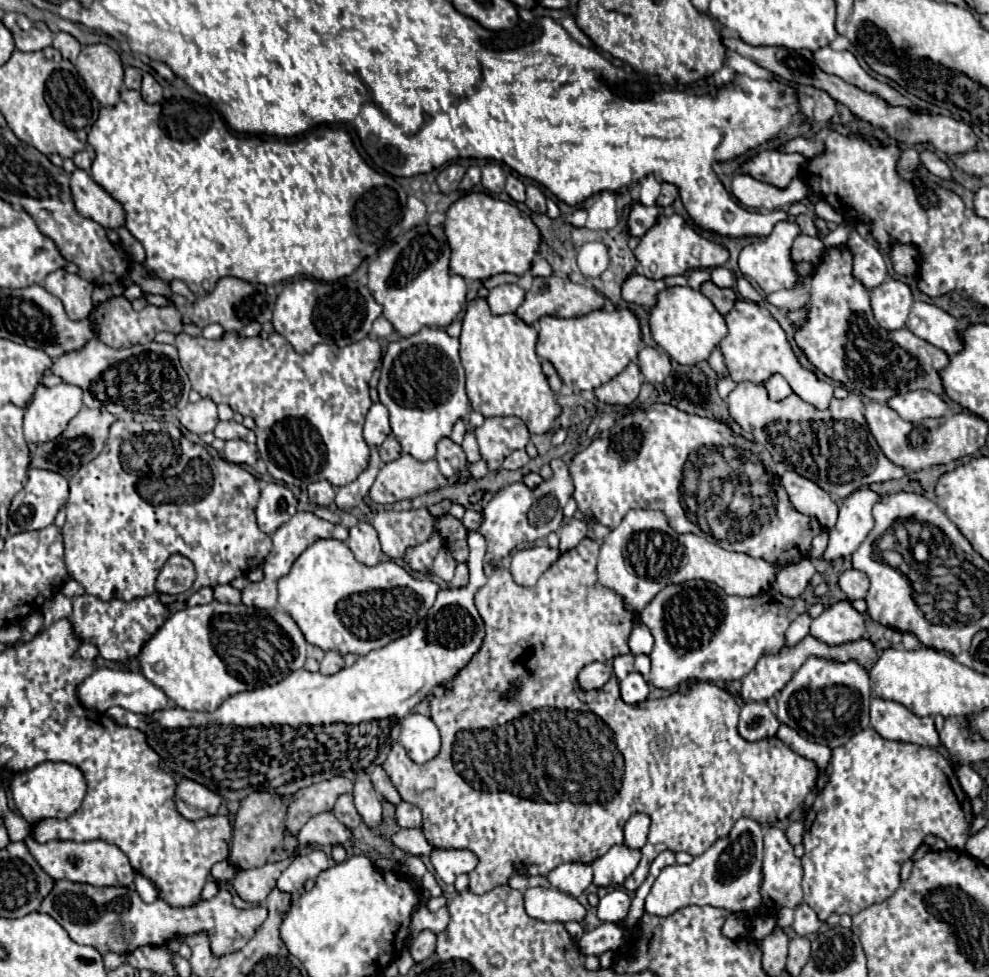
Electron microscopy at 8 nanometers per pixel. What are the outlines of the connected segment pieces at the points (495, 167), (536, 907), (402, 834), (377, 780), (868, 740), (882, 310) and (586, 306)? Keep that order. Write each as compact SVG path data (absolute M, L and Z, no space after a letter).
M487 162L483 168L481 168L481 174L483 174L483 188L491 194L501 194L505 190L505 174L501 170L499 164L495 162Z
M545 886L529 888L525 892L525 910L531 918L545 922L569 922L585 918L585 908L579 904L579 900Z
M399 830L391 836L391 842L413 856L431 856L431 852L435 850L435 846L425 840L421 830Z
M377 766L377 768L373 770L373 774L371 774L371 784L373 784L373 788L375 788L381 796L385 796L389 802L393 802L393 804L399 804L399 802L401 802L397 790L391 786L391 782L389 782L389 778L387 778L387 774L383 772L381 766Z
M865 728L861 730L859 734L855 734L855 738L851 738L851 742L839 746L833 750L833 758L827 766L827 772L829 772L829 784L817 794L817 800L813 804L813 812L811 812L811 828L805 830L805 838L803 838L803 846L805 846L805 854L801 858L803 862L803 902L809 904L817 918L821 922L825 922L831 914L849 914L849 916L855 916L859 914L861 910L865 910L867 906L873 906L877 902L883 902L887 900L897 888L899 888L899 872L901 872L901 864L905 860L911 860L911 856L915 854L915 850L919 848L919 844L925 840L927 834L935 834L939 838L943 838L947 842L949 848L953 850L959 850L963 852L965 850L965 842L967 842L967 834L969 834L969 826L971 826L971 804L969 804L969 798L967 794L963 794L961 786L959 786L959 780L953 772L953 766L951 762L939 754L935 748L925 748L925 746L919 746L919 744L905 744L905 742L895 742L895 740L887 740L887 738L881 738L875 728Z
M889 278L883 282L883 286L871 290L871 306L875 320L885 330L899 330L905 326L909 310L913 306L911 288L901 280Z
M549 276L549 278L533 278L533 286L527 290L523 304L515 310L515 314L529 326L533 326L541 316L557 316L557 318L575 318L575 316L585 316L593 310L603 308L605 298L583 286L583 284L575 284L569 278L557 278L557 276Z

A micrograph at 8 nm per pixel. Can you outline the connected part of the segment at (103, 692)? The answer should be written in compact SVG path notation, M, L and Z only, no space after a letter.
M99 668L95 670L77 690L77 696L85 708L93 708L99 712L105 712L111 706L121 706L129 712L151 716L157 710L167 708L167 696L165 692L149 682L141 672L131 672L131 670L111 670L111 668Z

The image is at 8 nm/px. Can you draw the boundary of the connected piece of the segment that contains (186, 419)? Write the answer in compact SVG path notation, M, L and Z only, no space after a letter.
M201 398L195 404L187 404L181 410L179 420L181 420L181 424L189 432L193 432L197 436L201 436L205 432L213 432L213 428L219 422L219 418L217 418L217 406L209 398Z

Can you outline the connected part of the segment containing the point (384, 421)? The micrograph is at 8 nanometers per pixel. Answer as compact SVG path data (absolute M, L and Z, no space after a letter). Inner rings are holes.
M377 402L369 408L369 414L367 414L367 420L365 420L365 428L363 428L363 436L365 436L365 442L371 446L371 448L377 448L383 444L383 440L391 434L391 426L389 426L389 412L387 408Z

